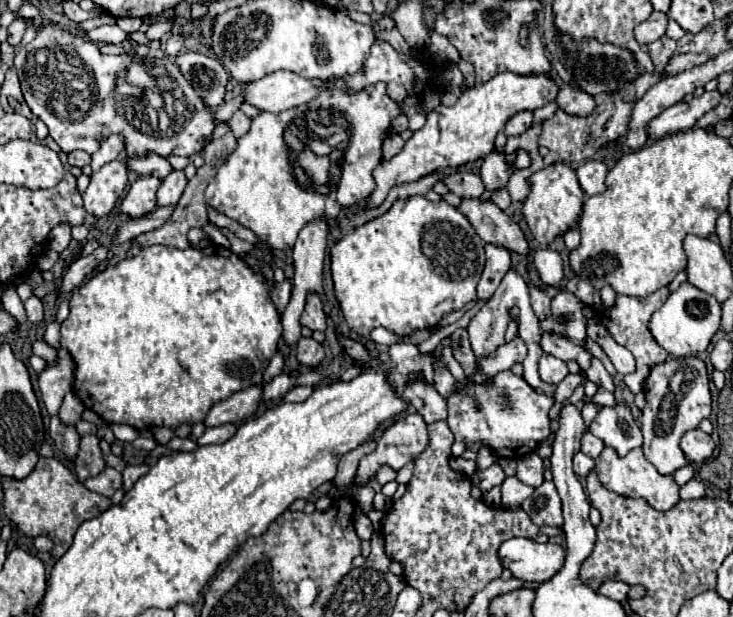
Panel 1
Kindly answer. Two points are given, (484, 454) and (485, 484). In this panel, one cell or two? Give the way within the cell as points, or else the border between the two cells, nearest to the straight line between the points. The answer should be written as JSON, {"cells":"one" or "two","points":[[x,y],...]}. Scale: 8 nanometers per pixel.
{"cells":"two","points":[[478,470],[488,469],[489,467],[491,467],[491,465],[494,465],[498,461]]}

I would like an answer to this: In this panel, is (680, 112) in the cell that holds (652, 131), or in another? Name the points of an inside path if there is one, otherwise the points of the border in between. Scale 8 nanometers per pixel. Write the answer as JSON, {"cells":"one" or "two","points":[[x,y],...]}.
{"cells":"one","points":[[668,114]]}

